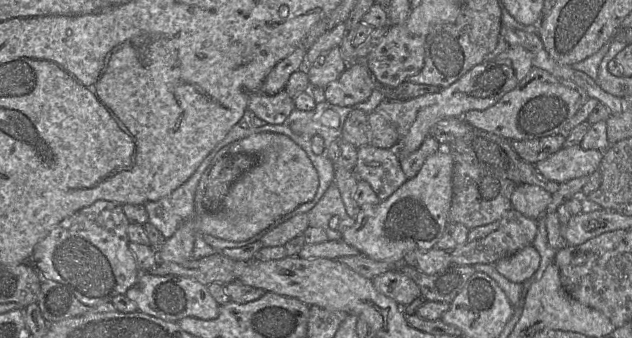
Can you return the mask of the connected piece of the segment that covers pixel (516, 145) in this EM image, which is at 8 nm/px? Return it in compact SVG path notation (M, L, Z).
M562 134L533 140L513 140L511 145L519 157L535 165L563 148L566 138Z

